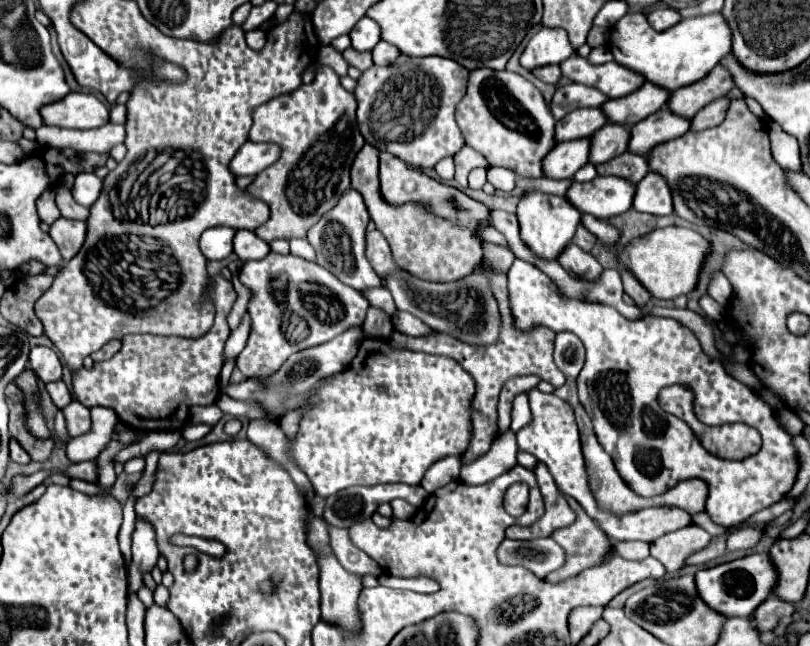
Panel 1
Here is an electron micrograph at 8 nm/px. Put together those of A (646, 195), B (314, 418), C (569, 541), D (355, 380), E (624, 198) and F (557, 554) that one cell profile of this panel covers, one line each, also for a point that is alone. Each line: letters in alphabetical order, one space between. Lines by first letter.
A
B D
C
E
F

